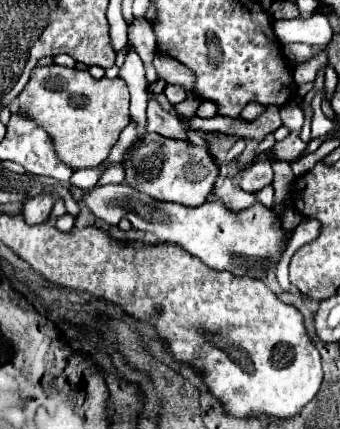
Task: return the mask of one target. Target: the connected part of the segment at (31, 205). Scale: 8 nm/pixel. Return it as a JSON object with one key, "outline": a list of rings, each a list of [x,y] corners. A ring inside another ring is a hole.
{"outline":[[[42,194],[40,198],[32,198],[28,200],[24,206],[22,206],[22,216],[26,220],[26,224],[30,226],[36,226],[36,224],[42,224],[50,218],[50,212],[52,212],[52,198],[48,198],[46,194]]]}

